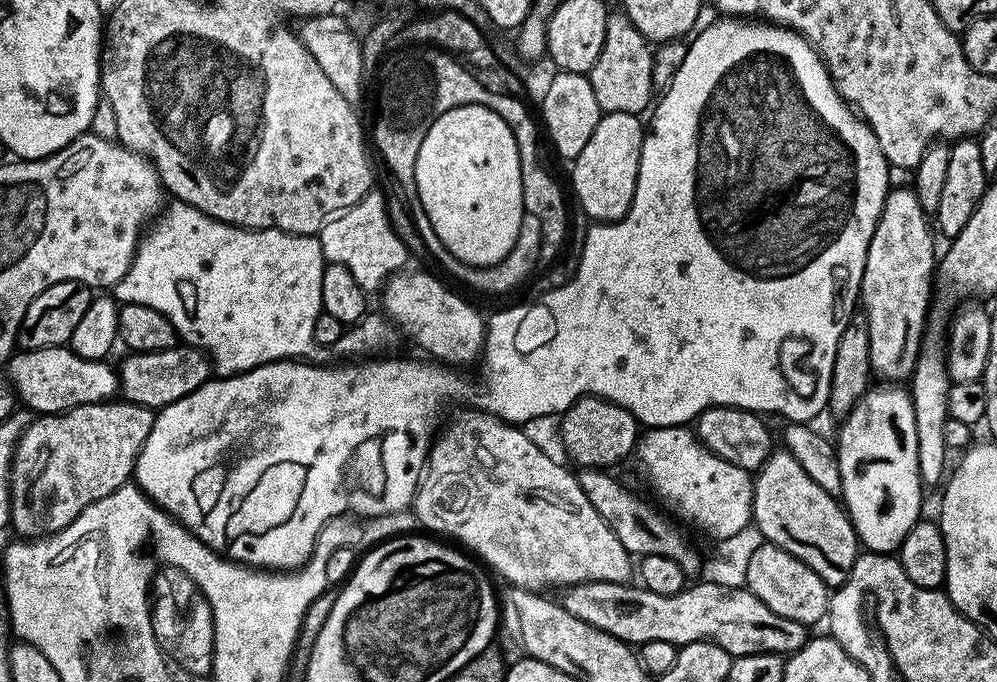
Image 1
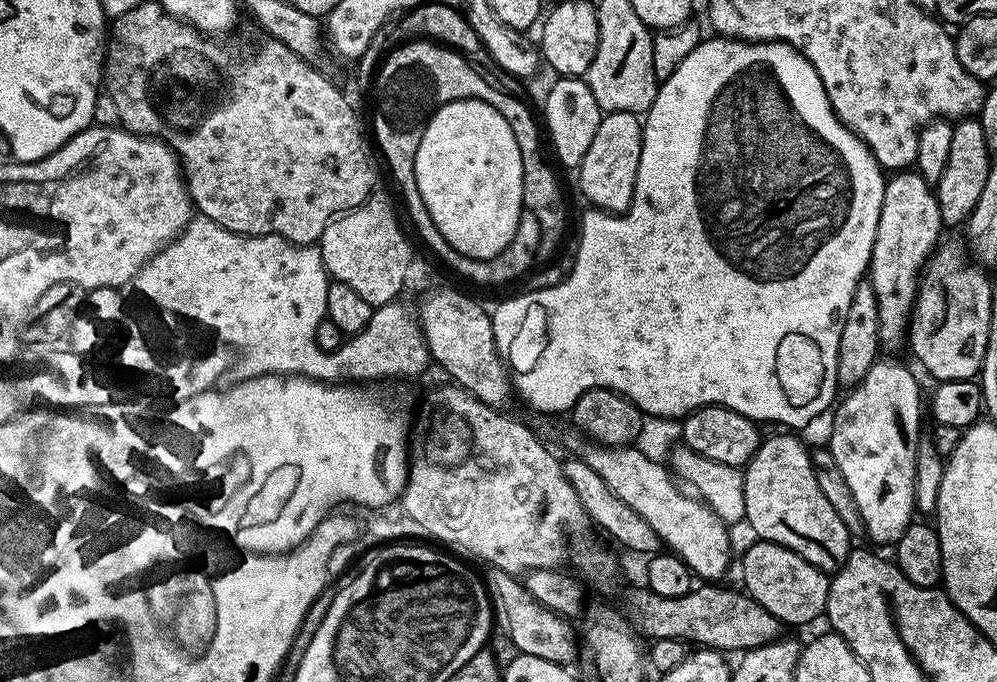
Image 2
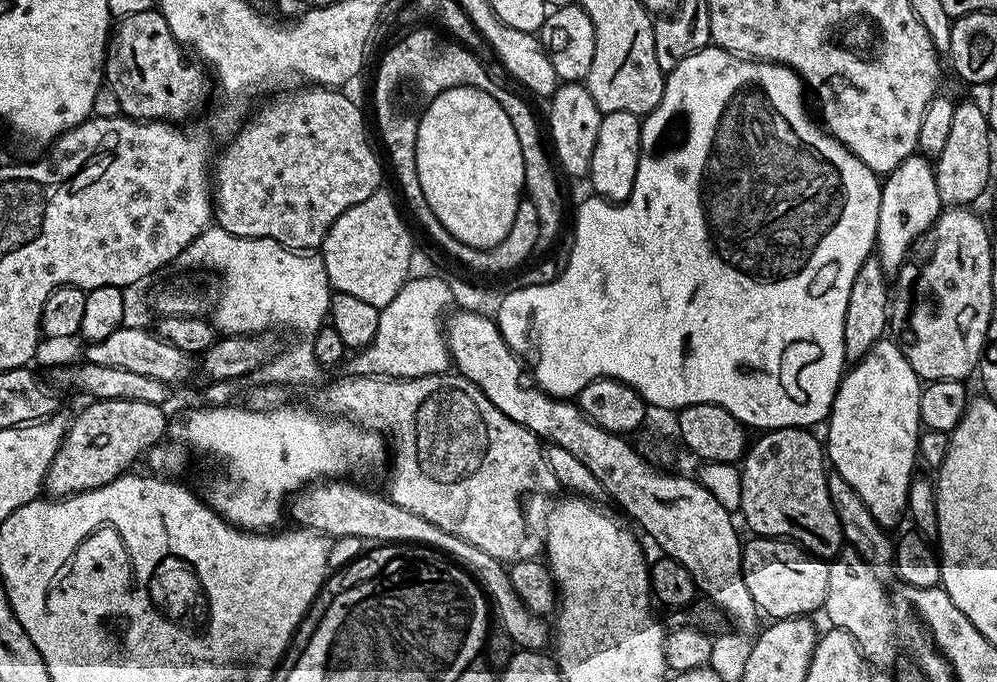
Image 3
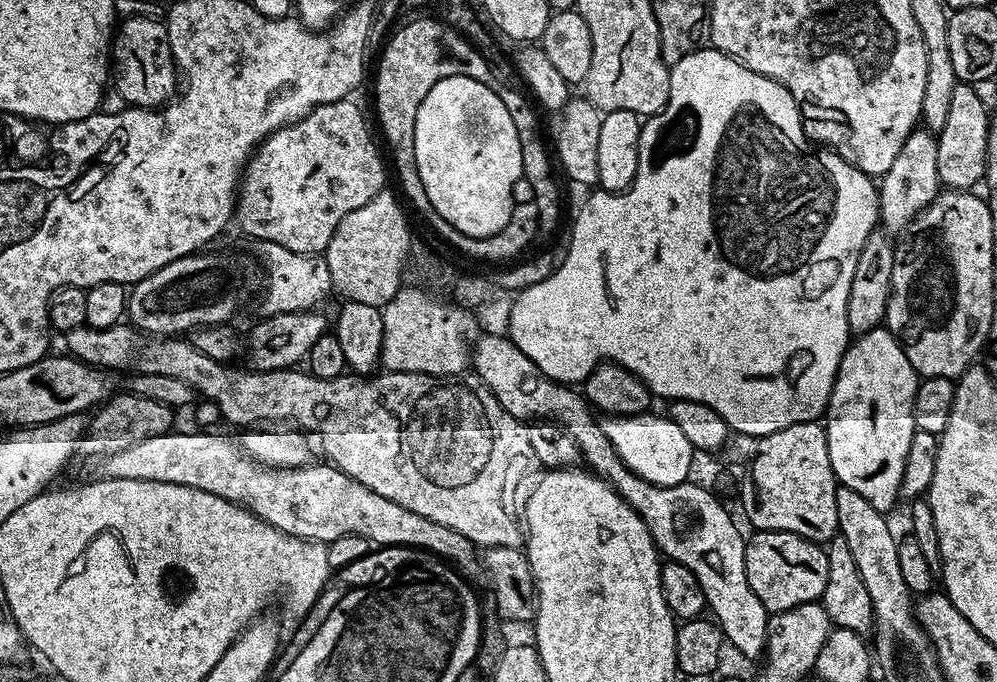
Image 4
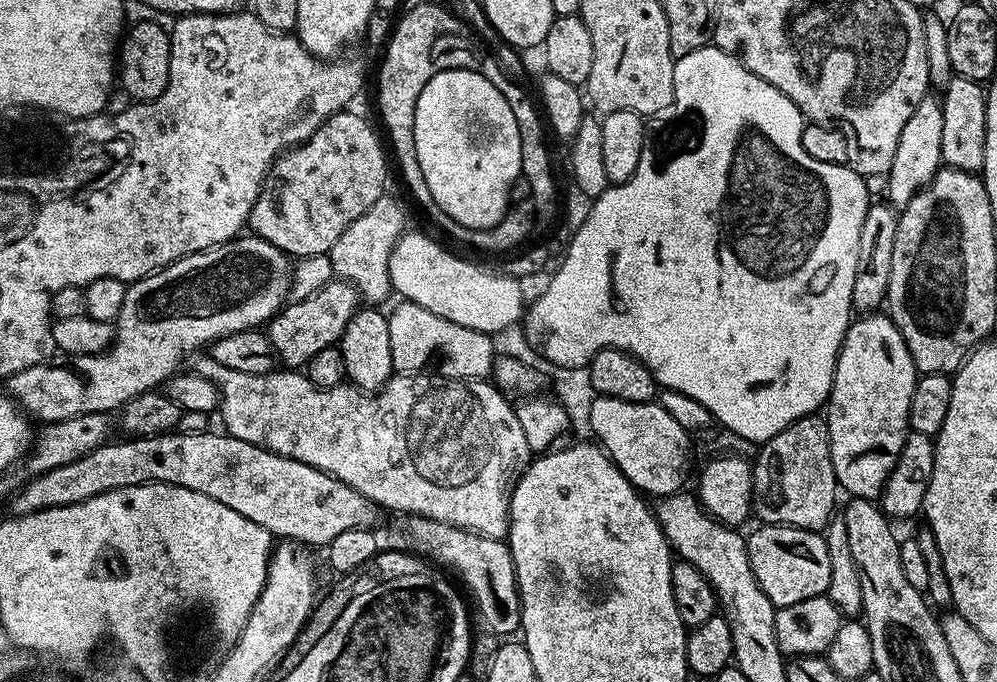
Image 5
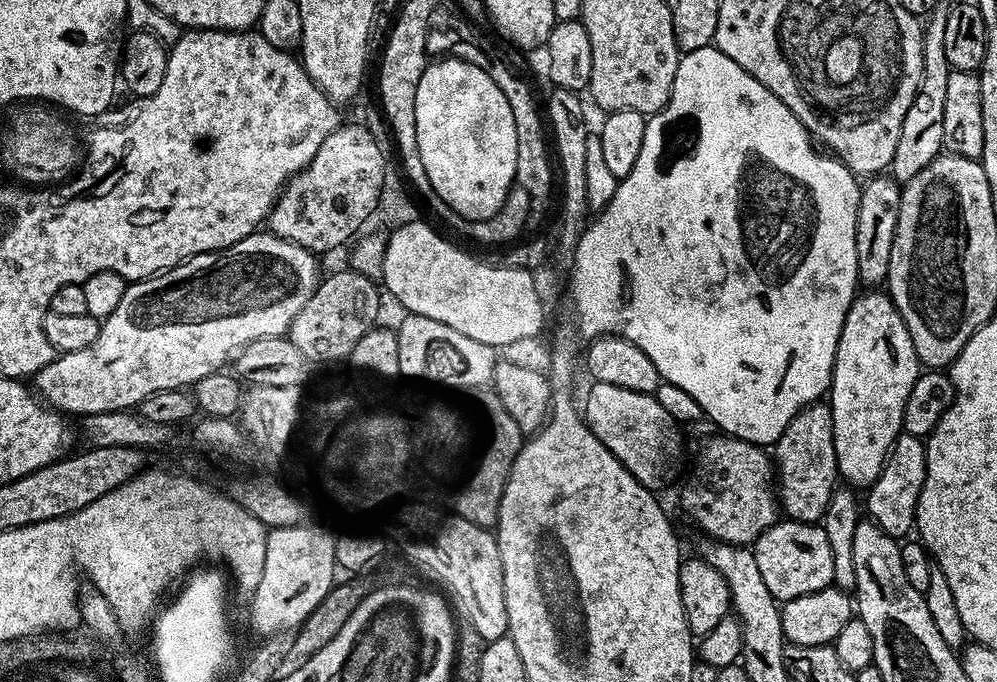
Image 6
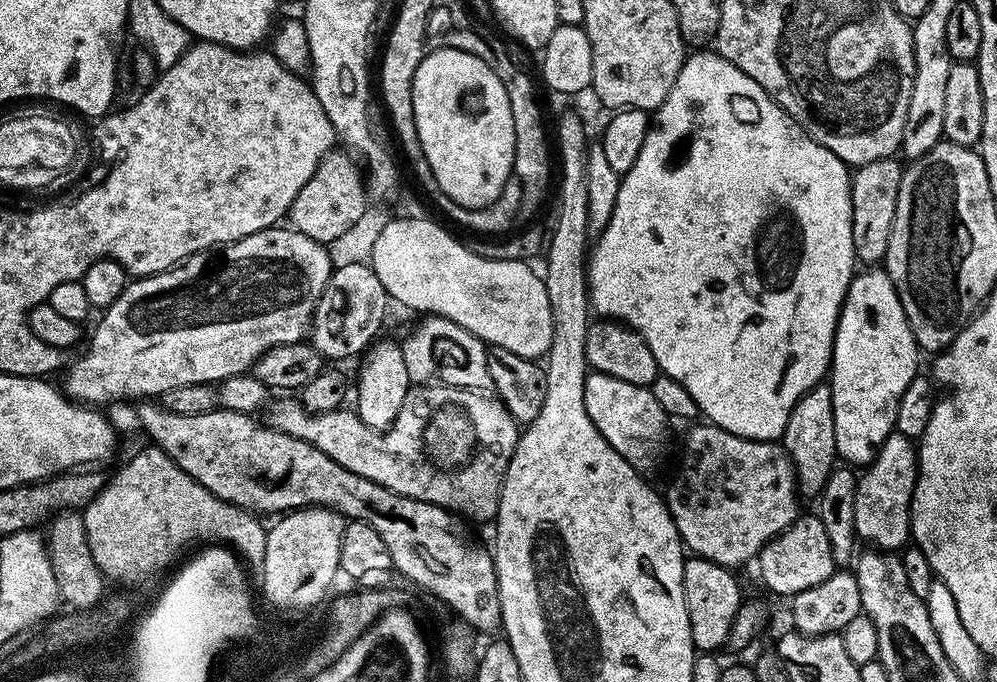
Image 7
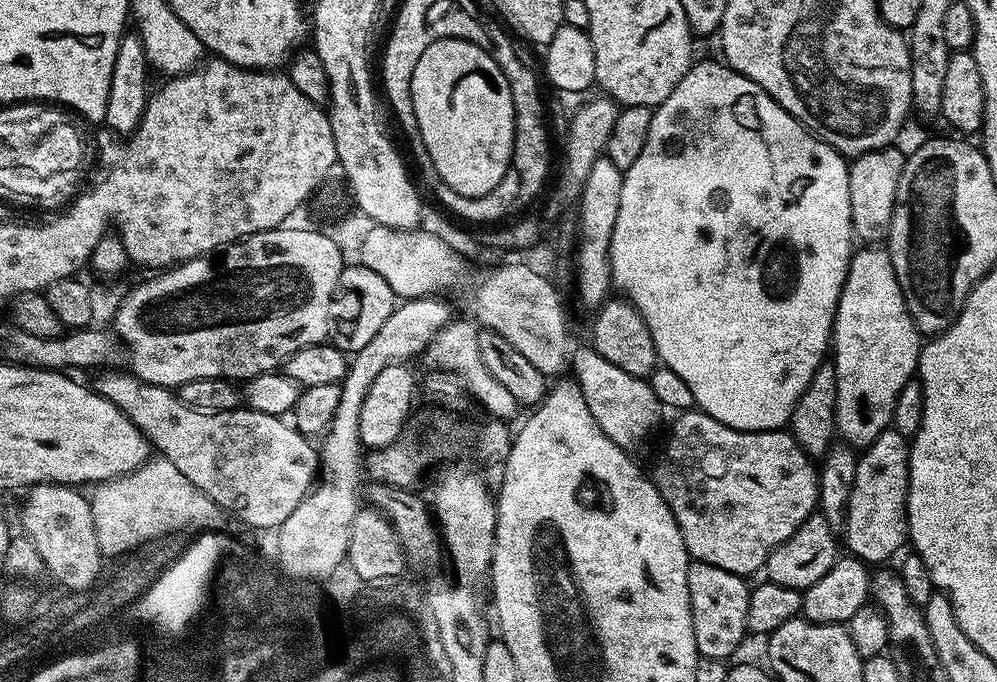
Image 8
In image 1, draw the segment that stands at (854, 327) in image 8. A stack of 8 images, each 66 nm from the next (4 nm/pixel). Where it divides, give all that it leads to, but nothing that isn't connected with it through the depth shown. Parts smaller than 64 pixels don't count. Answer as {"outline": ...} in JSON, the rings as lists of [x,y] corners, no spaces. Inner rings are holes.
{"outline":[[[904,386],[873,387],[854,405],[840,425],[840,441],[834,444],[834,464],[840,467],[840,488],[844,491],[843,507],[856,531],[856,539],[869,552],[892,554],[922,518],[920,503],[925,493],[920,483],[920,458],[918,433],[915,429],[912,393]]]}

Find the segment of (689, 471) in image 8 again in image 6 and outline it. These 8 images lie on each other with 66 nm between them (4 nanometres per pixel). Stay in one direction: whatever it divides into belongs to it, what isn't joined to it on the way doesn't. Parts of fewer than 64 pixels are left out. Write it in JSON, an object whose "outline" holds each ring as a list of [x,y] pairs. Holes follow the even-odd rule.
{"outline":[[[717,436],[718,438],[712,439],[700,452],[700,456],[692,470],[692,474],[685,484],[682,494],[680,496],[680,504],[685,514],[690,518],[691,522],[696,524],[702,531],[705,537],[716,539],[721,544],[735,544],[737,546],[751,546],[756,543],[756,539],[764,533],[766,529],[772,524],[777,523],[778,520],[778,492],[774,487],[774,464],[768,456],[763,447],[759,444],[751,444],[745,440],[740,440],[736,437]]]}

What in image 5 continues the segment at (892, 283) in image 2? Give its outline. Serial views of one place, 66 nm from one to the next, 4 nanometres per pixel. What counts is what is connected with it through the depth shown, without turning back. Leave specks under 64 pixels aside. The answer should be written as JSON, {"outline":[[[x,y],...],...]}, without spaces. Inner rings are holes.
{"outline":[[[925,98],[914,106],[914,114],[898,137],[898,150],[894,150],[894,162],[886,174],[888,180],[887,203],[902,210],[914,198],[914,194],[925,188],[942,167],[942,103],[939,99]]]}

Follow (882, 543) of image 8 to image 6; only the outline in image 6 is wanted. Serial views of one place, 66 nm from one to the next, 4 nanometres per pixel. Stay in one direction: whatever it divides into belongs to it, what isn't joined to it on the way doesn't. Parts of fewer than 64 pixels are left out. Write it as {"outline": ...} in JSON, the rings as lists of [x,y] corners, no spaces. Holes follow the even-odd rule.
{"outline":[[[902,432],[892,444],[888,460],[882,466],[878,478],[866,489],[868,495],[867,519],[873,520],[887,536],[904,538],[913,531],[916,523],[916,507],[926,482],[926,446],[919,436]]]}

